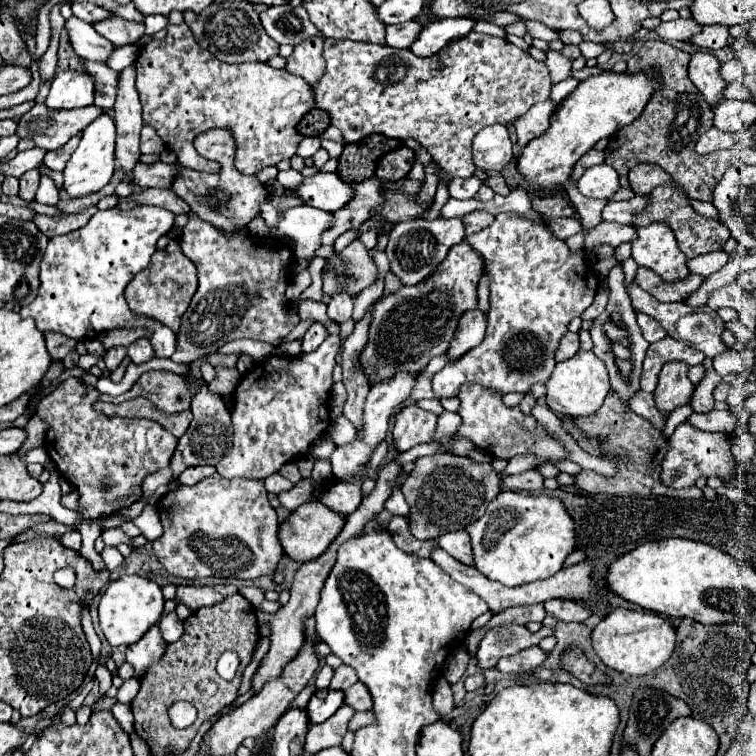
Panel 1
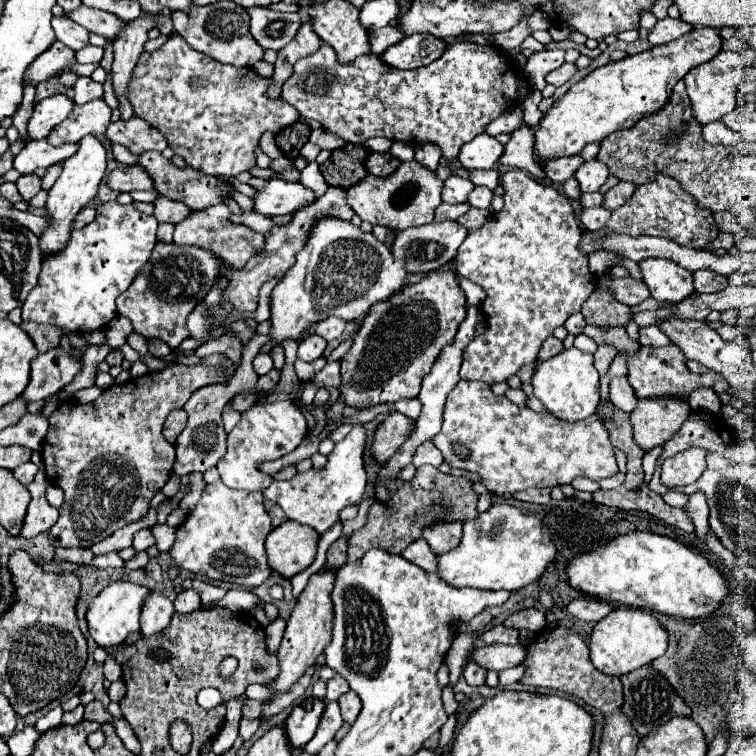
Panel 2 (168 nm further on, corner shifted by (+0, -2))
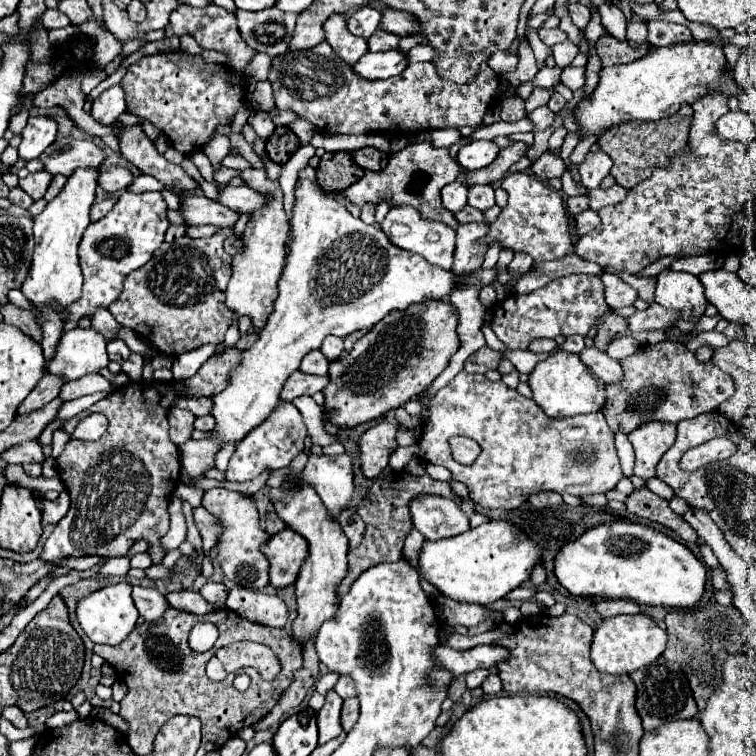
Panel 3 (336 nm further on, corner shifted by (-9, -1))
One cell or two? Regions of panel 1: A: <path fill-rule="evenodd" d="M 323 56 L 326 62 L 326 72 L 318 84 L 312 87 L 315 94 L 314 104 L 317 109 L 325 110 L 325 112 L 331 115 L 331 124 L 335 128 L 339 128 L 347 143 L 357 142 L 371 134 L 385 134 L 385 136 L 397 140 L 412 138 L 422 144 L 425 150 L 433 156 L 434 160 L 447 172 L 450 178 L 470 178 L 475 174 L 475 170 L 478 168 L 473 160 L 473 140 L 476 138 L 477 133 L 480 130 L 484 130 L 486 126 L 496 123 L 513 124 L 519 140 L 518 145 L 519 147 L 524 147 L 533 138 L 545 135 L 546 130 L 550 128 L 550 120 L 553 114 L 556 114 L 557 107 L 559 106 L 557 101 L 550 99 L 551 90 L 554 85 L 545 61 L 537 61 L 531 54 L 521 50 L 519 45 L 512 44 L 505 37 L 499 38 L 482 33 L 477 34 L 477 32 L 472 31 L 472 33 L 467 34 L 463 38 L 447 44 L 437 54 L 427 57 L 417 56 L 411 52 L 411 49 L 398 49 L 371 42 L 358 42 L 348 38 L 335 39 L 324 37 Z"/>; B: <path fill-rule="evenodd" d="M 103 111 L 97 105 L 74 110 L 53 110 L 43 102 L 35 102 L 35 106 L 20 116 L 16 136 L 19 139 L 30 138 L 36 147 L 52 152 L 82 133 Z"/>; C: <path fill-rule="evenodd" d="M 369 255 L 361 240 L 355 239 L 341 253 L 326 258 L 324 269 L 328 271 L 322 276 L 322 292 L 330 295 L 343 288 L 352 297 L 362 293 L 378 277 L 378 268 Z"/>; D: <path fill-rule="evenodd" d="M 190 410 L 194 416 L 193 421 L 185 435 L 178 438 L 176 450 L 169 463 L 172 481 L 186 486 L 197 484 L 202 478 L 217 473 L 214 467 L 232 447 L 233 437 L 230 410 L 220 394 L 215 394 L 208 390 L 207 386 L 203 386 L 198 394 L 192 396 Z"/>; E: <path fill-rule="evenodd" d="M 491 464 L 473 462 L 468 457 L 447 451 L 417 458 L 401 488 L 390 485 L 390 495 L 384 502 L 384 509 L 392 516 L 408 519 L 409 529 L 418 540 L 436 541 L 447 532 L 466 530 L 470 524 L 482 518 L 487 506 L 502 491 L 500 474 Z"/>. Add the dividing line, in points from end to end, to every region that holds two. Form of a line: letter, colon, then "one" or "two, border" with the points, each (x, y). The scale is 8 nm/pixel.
A: two, border (549, 99), (545, 98), (537, 101), (511, 123)
B: one
C: one
D: two, border (213, 467), (207, 464), (189, 465), (178, 476), (177, 481)
E: two, border (400, 488), (409, 508), (408, 519)

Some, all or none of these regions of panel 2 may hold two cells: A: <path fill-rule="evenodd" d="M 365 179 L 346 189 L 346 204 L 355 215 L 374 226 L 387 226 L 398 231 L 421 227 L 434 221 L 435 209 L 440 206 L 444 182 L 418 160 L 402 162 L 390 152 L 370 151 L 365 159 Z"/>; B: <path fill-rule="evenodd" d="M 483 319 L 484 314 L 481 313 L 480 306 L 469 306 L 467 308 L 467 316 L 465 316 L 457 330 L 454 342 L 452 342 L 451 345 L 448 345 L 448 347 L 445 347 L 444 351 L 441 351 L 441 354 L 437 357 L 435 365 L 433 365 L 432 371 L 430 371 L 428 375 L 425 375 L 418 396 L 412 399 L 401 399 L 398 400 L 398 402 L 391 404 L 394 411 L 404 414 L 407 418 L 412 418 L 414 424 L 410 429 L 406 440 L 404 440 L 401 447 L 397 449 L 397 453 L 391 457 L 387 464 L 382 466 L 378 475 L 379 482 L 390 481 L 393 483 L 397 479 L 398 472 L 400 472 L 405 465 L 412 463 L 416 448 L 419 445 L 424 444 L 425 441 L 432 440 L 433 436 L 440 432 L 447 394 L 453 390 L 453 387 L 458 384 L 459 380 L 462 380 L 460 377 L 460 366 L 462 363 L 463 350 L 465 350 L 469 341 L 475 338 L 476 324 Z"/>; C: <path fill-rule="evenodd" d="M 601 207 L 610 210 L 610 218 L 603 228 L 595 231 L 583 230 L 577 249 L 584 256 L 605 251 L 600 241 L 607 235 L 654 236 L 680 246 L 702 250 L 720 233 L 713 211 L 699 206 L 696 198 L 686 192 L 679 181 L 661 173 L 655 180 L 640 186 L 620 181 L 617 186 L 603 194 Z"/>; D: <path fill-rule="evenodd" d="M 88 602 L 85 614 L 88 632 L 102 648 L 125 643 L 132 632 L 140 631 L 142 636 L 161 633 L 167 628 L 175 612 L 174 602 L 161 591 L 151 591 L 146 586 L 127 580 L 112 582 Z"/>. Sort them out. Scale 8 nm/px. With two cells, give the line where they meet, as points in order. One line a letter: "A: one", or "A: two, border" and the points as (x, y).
A: two, border (400, 161), (384, 177), (367, 173)
B: two, border (416, 396), (420, 403), (420, 413), (413, 420)
C: two, border (637, 186), (621, 205), (610, 211)
D: two, border (152, 591), (140, 606), (140, 630)

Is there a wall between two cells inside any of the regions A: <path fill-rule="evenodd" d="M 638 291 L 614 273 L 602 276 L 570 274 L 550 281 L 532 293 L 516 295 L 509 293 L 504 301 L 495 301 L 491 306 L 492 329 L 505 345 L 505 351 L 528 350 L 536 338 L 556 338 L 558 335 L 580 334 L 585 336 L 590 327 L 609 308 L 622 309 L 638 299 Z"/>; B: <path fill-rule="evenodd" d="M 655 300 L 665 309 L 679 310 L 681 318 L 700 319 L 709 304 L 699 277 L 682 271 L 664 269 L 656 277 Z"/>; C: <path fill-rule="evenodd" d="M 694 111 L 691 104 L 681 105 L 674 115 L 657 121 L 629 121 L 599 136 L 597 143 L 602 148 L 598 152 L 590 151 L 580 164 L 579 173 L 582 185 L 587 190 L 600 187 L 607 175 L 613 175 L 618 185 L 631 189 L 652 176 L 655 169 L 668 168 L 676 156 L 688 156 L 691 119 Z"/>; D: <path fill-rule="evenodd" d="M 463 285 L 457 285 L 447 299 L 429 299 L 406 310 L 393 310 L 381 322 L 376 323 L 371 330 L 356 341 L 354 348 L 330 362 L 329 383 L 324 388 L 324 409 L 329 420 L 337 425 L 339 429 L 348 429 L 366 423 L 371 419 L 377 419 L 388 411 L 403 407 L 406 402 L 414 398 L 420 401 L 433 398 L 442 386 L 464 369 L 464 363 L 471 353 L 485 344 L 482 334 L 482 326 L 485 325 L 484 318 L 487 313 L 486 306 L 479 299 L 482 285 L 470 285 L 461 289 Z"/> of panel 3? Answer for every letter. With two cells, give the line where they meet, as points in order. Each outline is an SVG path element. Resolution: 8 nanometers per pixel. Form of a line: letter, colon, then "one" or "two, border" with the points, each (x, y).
A: two, border (601, 276), (600, 279), (604, 286), (604, 300), (609, 307)
B: one
C: two, border (600, 150), (612, 161), (610, 173)
D: two, border (445, 299), (457, 314), (456, 332), (459, 346), (420, 398)

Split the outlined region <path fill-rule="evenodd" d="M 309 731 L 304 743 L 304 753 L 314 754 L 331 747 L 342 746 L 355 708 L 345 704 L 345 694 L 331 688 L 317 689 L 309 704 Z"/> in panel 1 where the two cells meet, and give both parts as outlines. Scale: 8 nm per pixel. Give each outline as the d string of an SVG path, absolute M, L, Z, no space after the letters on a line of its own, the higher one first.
M331 688L317 689L309 704L306 704L309 722L311 725L325 722L343 704L345 704L344 691Z
M343 704L325 722L309 725L304 743L304 753L316 755L320 750L342 746L349 722L355 713L355 708Z

